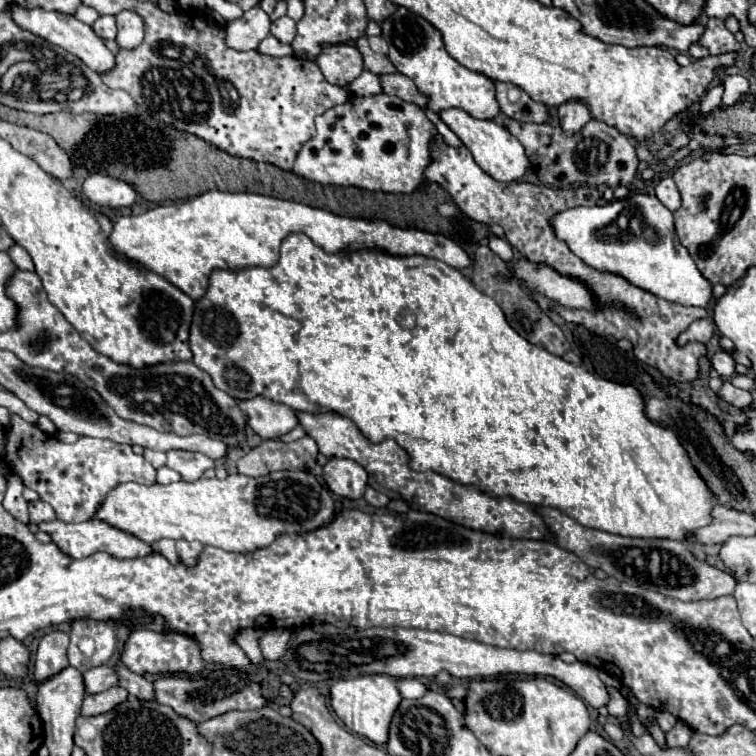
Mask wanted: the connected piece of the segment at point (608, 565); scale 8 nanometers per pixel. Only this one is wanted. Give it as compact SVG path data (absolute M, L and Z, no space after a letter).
M543 507L539 509L547 525L557 537L557 545L575 553L591 569L603 569L607 575L617 577L629 585L641 585L643 589L653 589L661 595L679 599L679 601L703 601L731 595L737 581L731 573L725 573L707 561L697 559L683 541L673 539L631 539L599 529L581 527L577 521L569 519L557 509Z

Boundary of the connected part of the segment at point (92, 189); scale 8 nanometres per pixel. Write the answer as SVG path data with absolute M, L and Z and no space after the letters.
M93 173L85 179L83 193L89 197L89 201L111 209L125 209L137 203L137 193L131 185L101 173Z

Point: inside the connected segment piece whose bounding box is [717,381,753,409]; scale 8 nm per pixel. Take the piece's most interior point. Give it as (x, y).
(742, 399)

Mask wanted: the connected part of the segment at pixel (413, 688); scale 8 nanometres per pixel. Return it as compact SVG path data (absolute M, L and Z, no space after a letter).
M407 677L407 679L401 679L399 681L399 693L405 699L419 699L419 697L423 697L427 693L427 687L419 679Z

